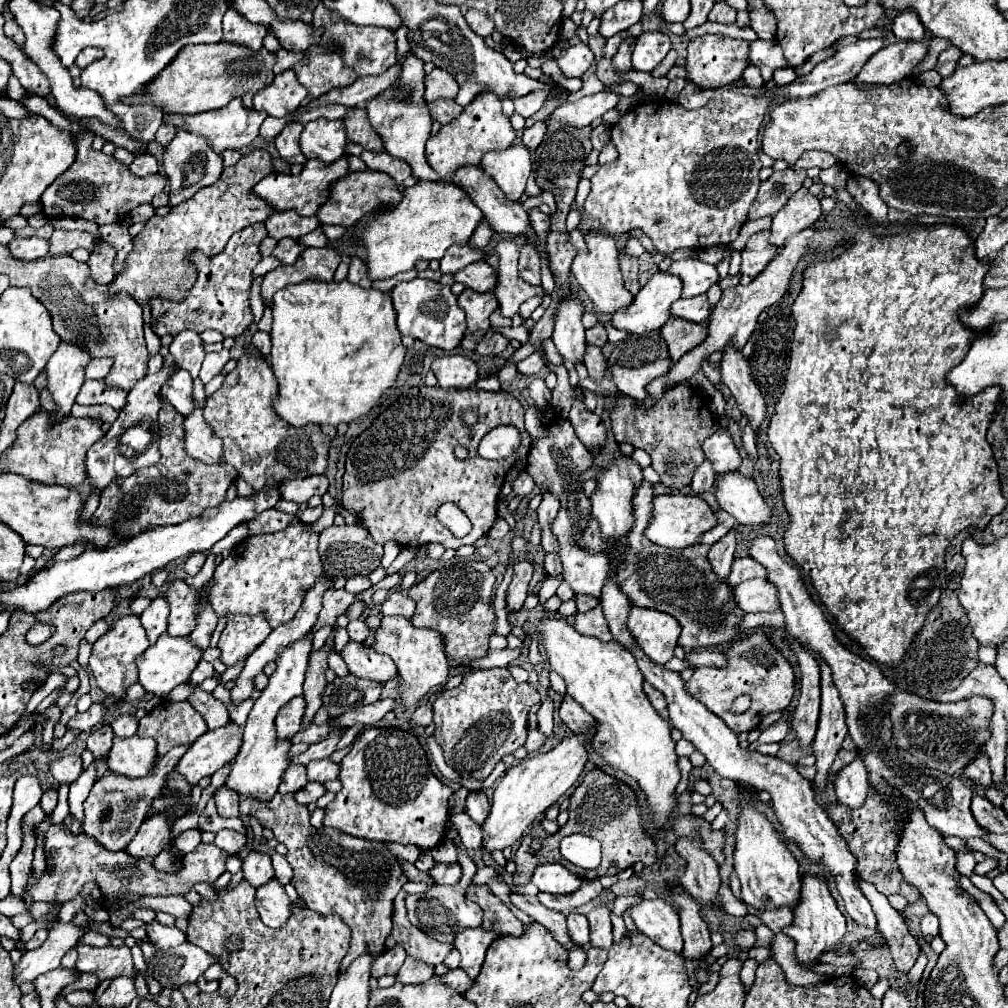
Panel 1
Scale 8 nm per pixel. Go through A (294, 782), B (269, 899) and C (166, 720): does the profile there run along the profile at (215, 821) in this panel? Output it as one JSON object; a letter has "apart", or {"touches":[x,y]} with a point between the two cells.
{"A":"apart","B":"apart","C":"apart"}

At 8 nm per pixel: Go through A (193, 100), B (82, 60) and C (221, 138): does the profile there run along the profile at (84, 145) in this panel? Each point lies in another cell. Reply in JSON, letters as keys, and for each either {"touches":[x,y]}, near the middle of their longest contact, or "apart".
{"A":"apart","B":"apart","C":"apart"}

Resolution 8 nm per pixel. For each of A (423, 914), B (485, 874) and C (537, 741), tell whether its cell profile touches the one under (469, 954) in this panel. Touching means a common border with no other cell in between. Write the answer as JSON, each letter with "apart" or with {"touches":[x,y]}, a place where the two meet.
{"A":{"touches":[465,929]},"B":"apart","C":"apart"}

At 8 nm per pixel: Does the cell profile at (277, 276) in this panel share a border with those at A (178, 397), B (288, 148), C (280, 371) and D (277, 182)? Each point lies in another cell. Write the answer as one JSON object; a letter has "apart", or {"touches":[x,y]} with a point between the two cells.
{"A":"apart","B":"apart","C":{"touches":[298,284]},"D":"apart"}

